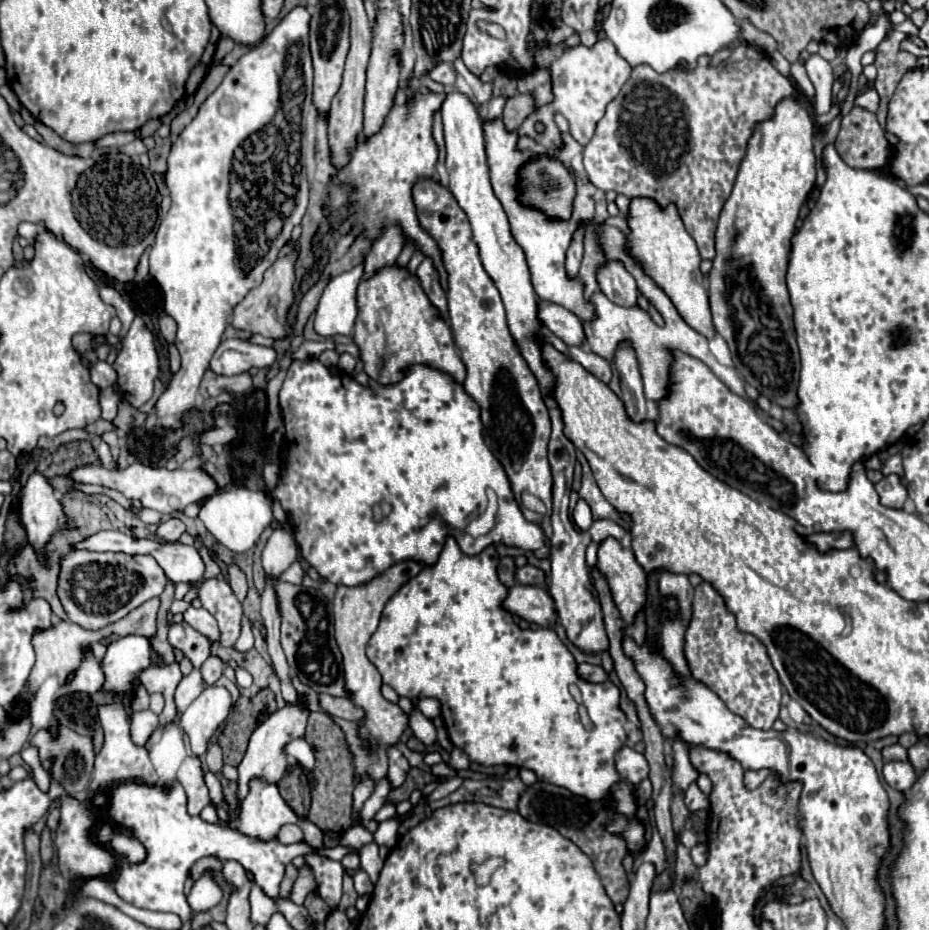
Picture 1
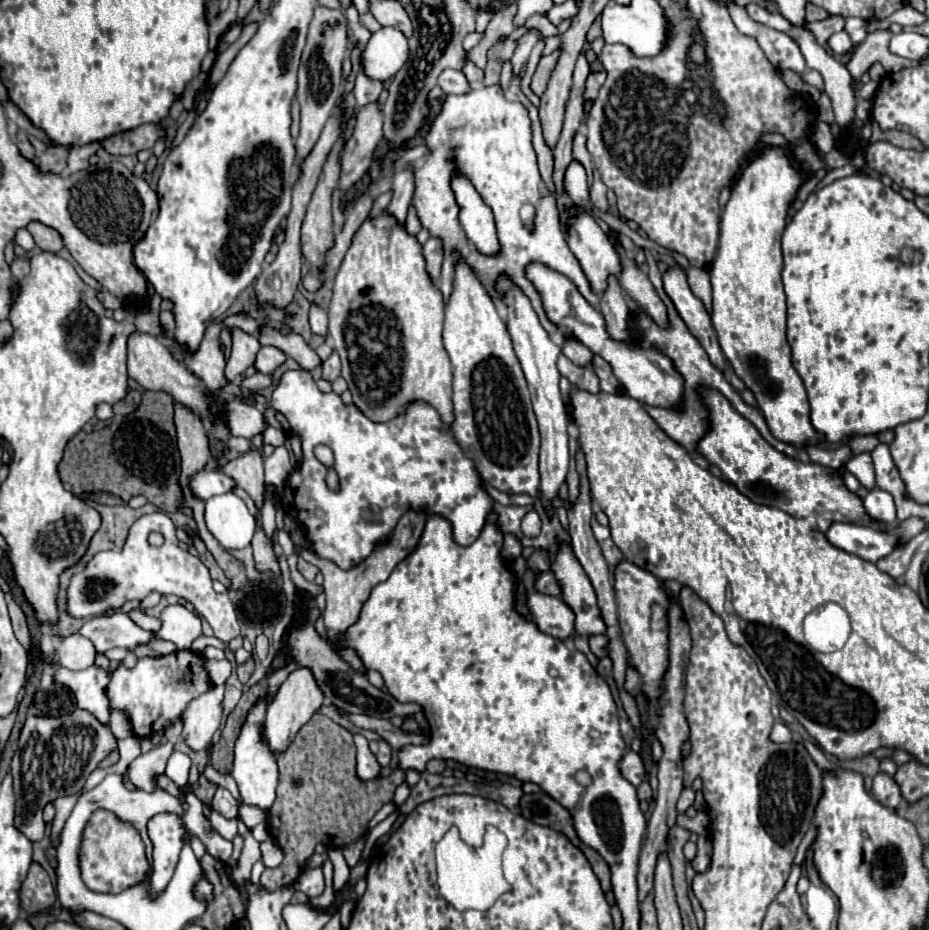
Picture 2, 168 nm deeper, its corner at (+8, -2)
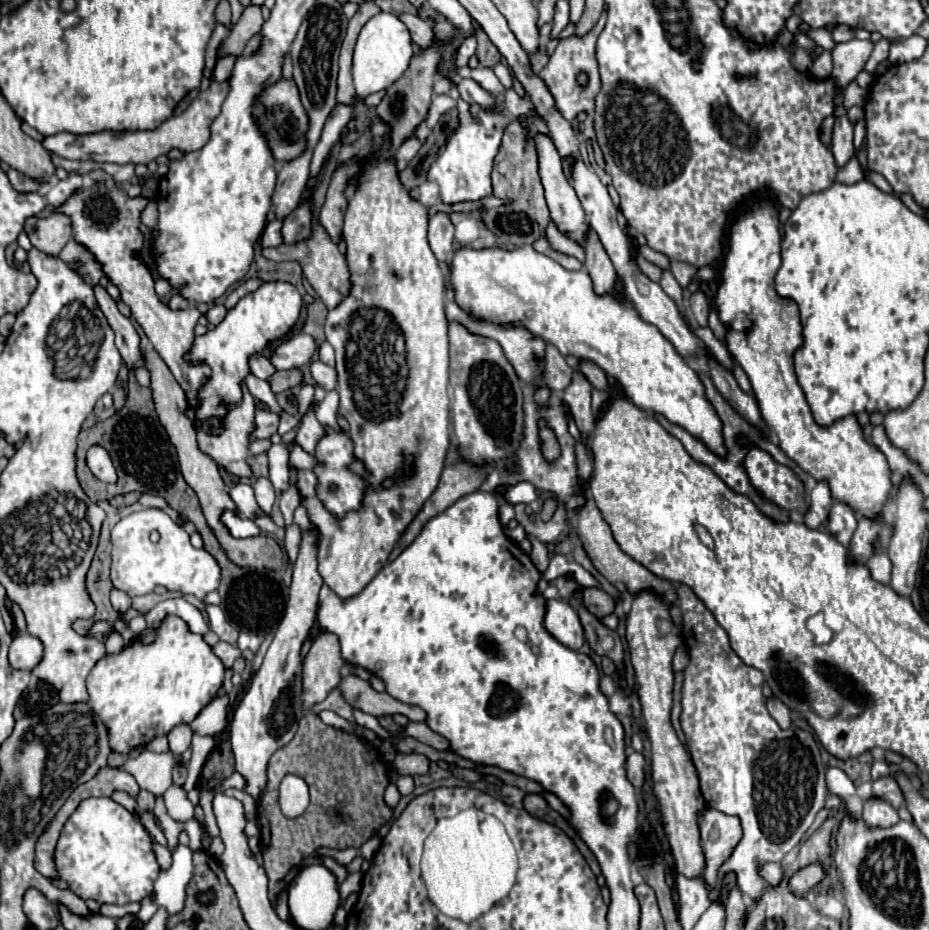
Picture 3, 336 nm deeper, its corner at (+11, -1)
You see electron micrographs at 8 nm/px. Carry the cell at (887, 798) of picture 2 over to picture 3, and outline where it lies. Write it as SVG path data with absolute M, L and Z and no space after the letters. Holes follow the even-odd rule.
M870 796L864 802L864 812L862 812L864 822L868 822L868 826L880 826L880 828L888 828L894 826L900 818L898 818L898 810L892 808L886 800Z

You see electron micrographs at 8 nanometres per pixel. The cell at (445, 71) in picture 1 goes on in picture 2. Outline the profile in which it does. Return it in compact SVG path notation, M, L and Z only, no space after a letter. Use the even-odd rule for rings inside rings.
M447 69L439 75L439 87L445 93L455 93L455 95L463 95L469 91L469 83L467 83L465 75L455 69Z

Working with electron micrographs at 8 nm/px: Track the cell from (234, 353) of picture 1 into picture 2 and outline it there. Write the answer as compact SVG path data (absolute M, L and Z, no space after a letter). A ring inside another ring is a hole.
M261 347L261 351L257 353L257 361L255 367L261 373L273 373L279 365L283 365L287 359L287 353L279 347Z

